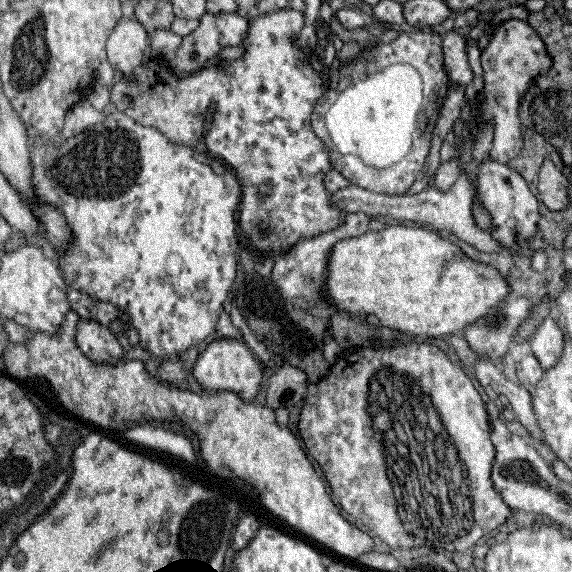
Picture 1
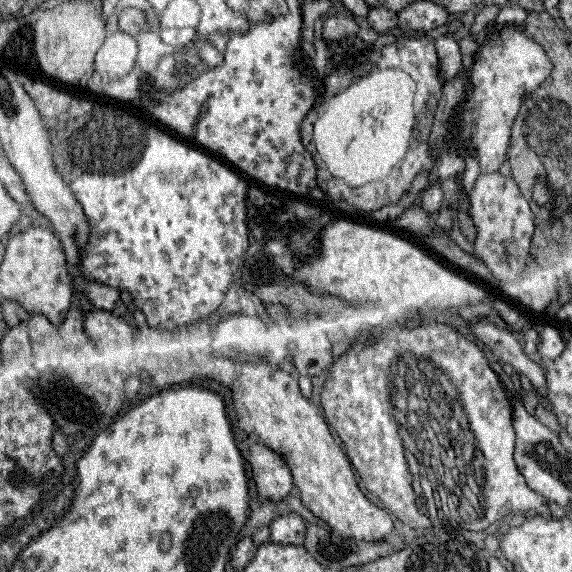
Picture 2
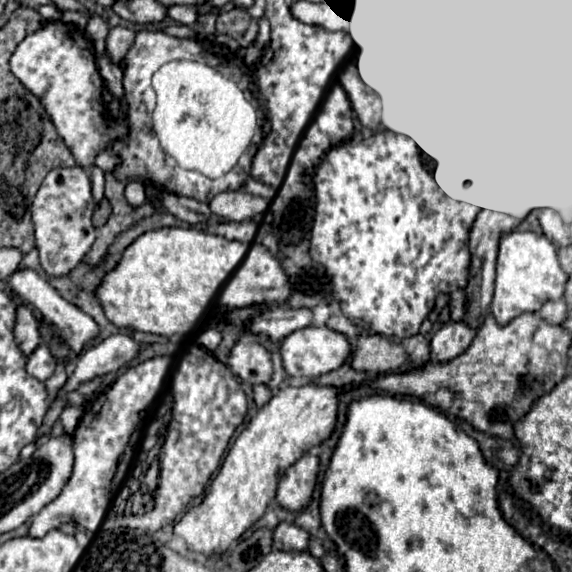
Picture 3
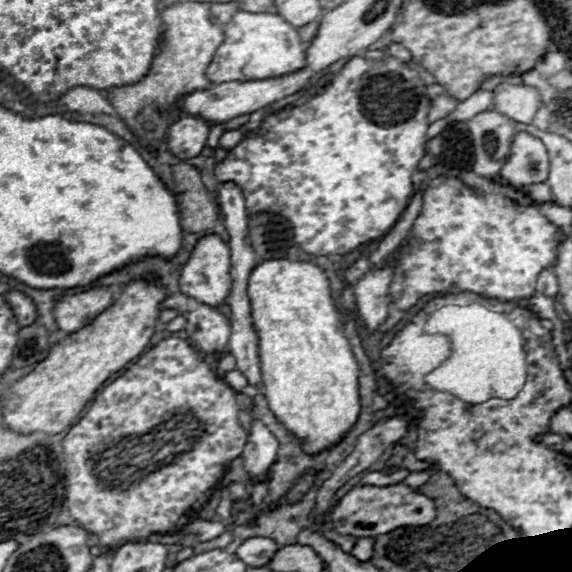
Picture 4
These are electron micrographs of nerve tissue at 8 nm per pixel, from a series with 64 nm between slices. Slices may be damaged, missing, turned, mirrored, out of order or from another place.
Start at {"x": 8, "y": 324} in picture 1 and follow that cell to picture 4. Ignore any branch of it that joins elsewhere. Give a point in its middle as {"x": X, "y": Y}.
{"x": 223, "y": 14}

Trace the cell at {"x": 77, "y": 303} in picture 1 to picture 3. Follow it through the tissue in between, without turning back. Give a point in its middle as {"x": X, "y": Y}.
{"x": 456, "y": 302}

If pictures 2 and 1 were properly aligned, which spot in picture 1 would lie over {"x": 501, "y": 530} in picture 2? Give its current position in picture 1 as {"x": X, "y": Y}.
{"x": 487, "y": 547}

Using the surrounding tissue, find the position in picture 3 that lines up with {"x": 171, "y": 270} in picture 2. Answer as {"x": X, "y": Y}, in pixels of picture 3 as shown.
{"x": 394, "y": 278}

